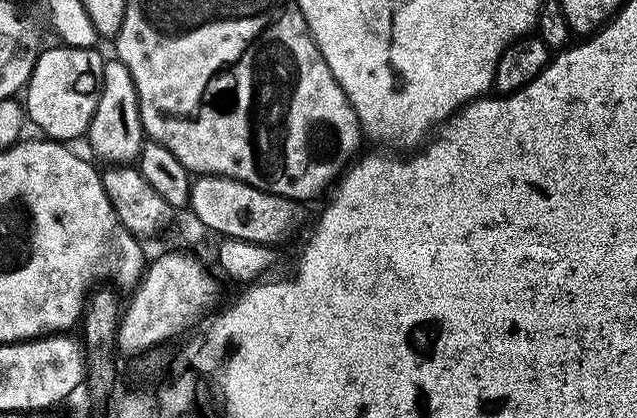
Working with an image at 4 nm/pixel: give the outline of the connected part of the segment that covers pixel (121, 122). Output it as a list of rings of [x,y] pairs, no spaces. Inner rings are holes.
[[[117,60],[104,61],[100,104],[96,104],[96,112],[90,121],[89,138],[91,148],[106,164],[130,164],[142,153],[144,131],[138,93],[132,84],[132,76],[128,76],[128,68],[124,68],[124,64]]]

